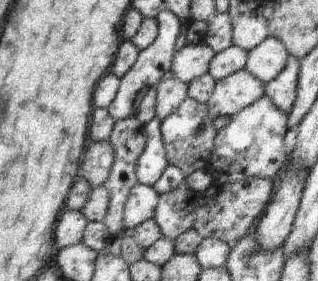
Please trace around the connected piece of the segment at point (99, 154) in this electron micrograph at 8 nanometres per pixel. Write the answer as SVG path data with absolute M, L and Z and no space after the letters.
M90 140L82 156L82 166L78 168L78 176L86 180L92 188L98 188L108 180L112 162L114 162L112 144L108 140L106 142Z

